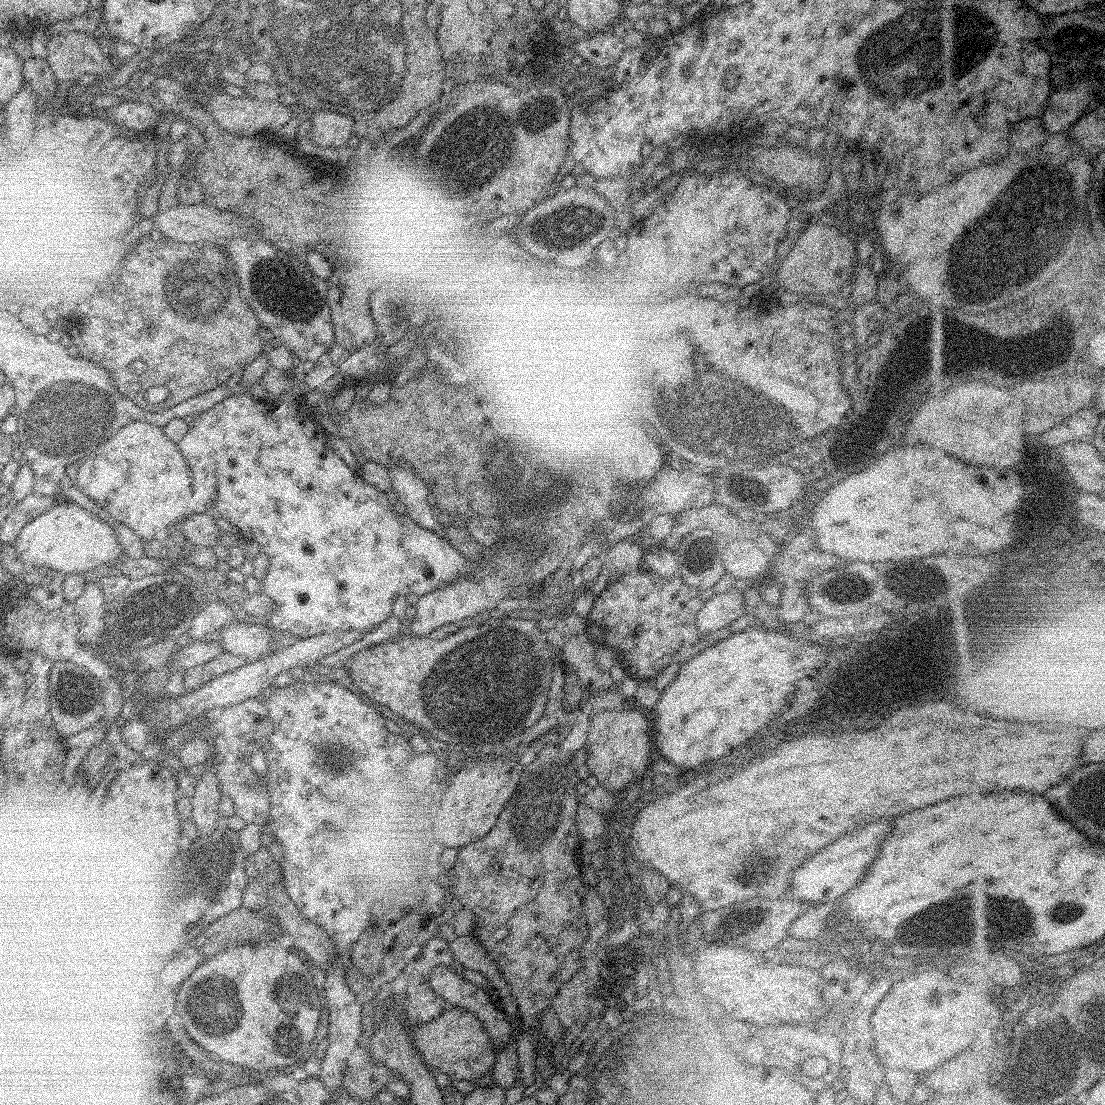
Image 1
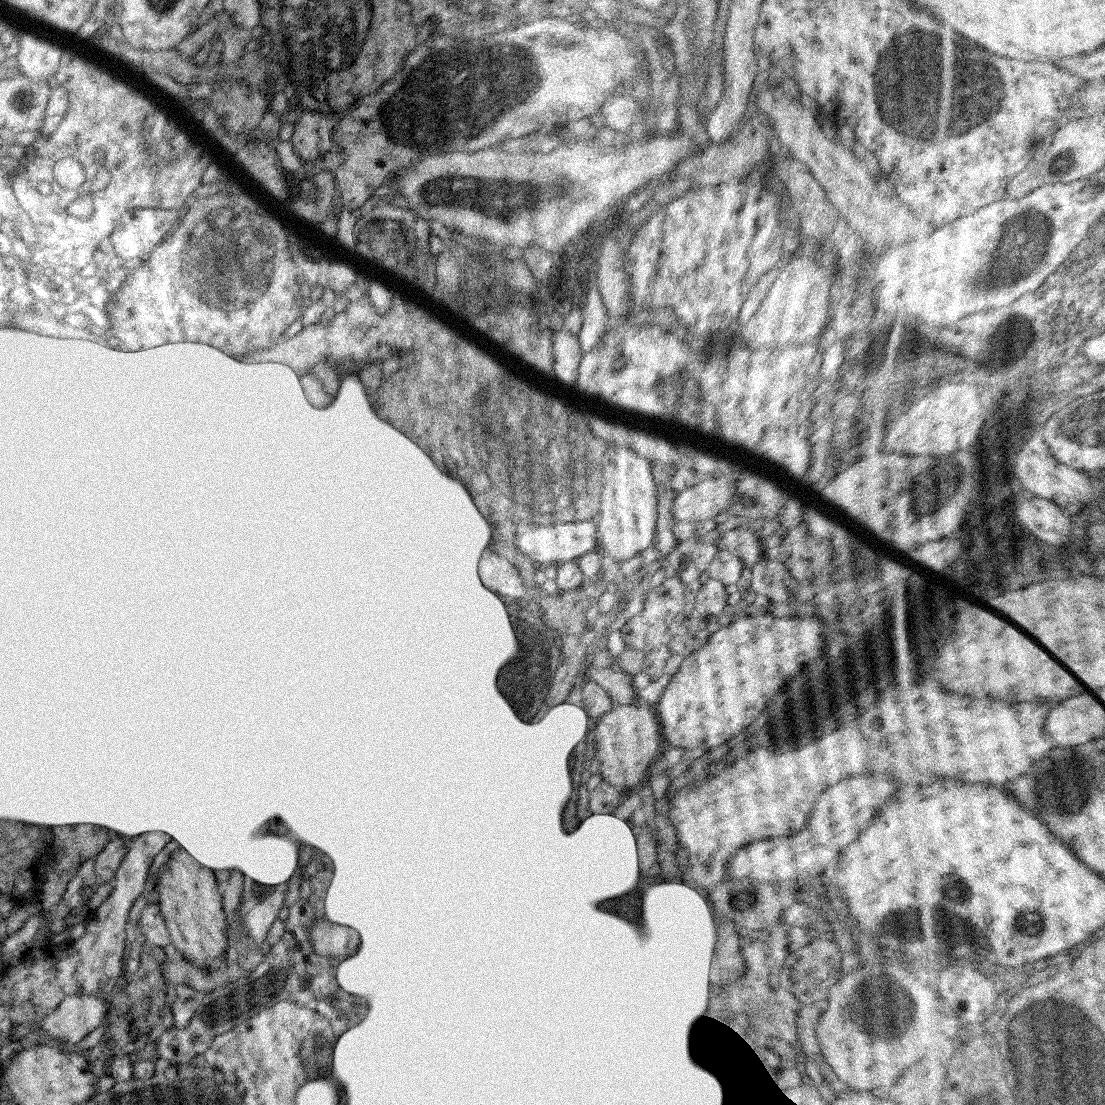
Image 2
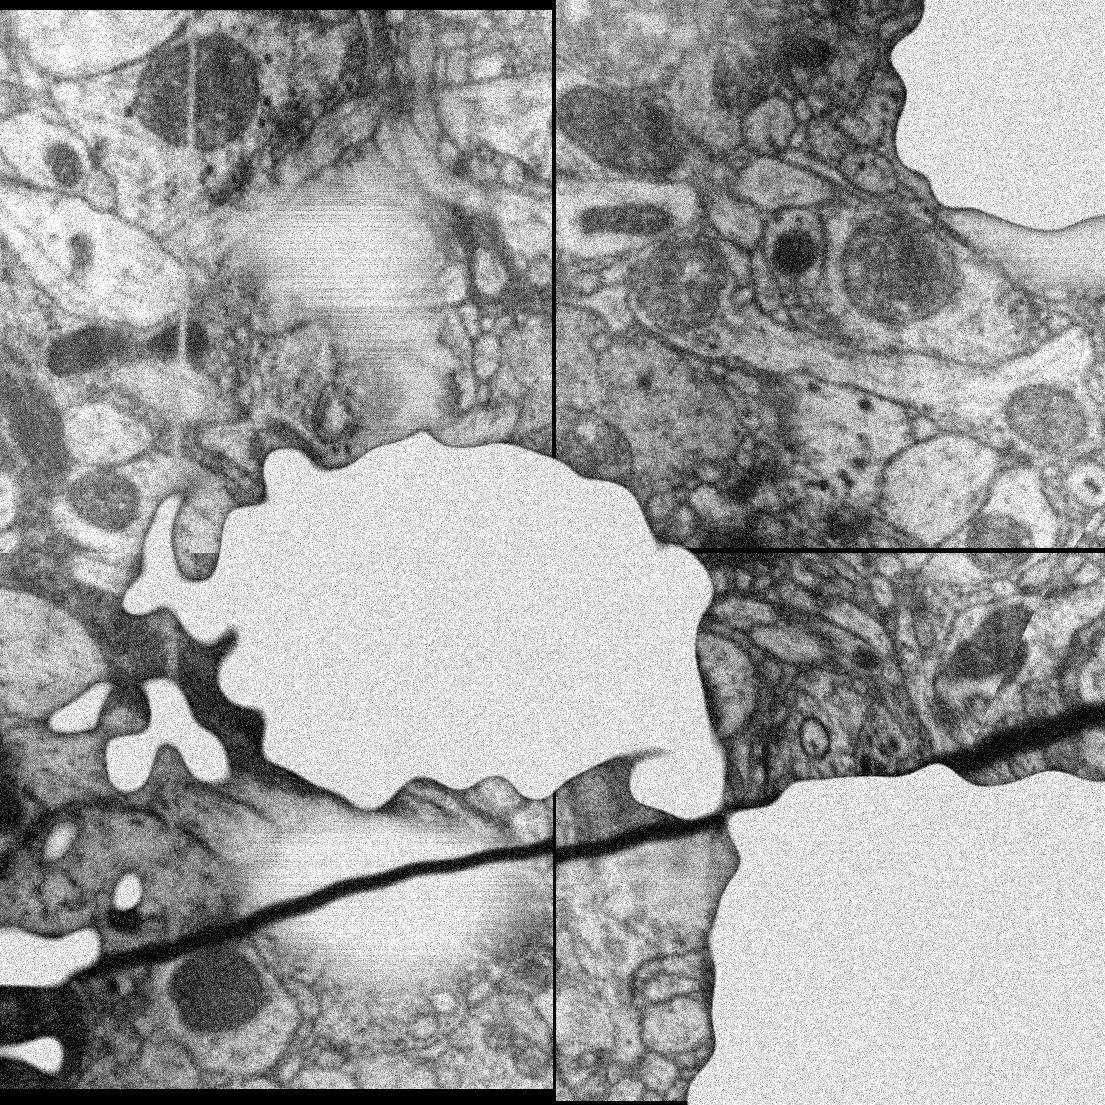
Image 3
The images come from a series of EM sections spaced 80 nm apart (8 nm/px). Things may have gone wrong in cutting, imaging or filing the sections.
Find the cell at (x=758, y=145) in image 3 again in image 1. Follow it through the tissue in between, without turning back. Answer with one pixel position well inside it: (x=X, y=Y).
(x=331, y=131)

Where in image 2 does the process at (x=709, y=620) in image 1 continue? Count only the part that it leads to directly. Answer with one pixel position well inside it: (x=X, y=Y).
(x=711, y=600)

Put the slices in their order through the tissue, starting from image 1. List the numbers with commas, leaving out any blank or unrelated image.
1, 2, 3

